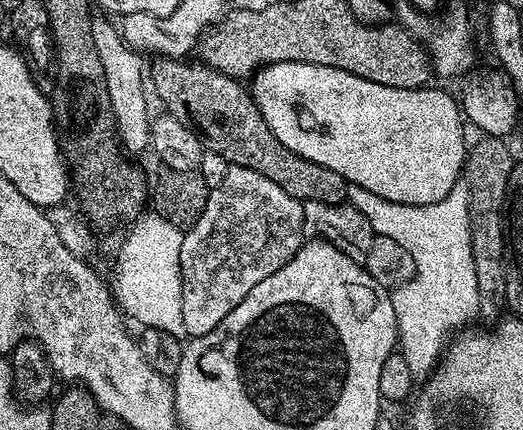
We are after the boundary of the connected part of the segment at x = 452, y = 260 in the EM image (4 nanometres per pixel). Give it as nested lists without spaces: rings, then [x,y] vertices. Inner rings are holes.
[[[457,182],[450,190],[450,194],[446,194],[446,198],[426,206],[410,206],[386,202],[386,198],[378,198],[378,194],[370,194],[370,190],[362,190],[362,186],[349,184],[346,200],[366,217],[376,236],[394,238],[394,242],[398,242],[398,246],[405,248],[410,258],[414,258],[415,276],[408,283],[395,289],[391,293],[391,298],[396,315],[399,351],[406,358],[413,377],[428,378],[440,363],[453,333],[463,329],[465,327],[463,324],[467,320],[477,319],[480,311],[478,279],[475,274],[474,256],[471,253],[468,186],[464,182]]]

